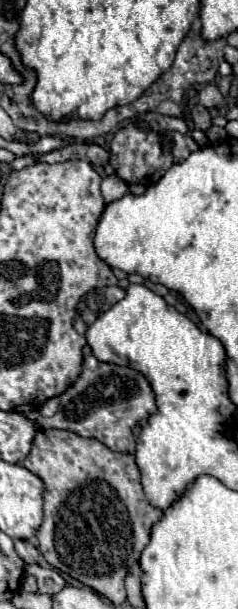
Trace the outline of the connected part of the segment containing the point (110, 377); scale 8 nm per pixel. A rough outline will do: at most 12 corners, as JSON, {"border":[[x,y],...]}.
{"border":[[83,359],[59,411],[25,417],[113,451],[135,453],[131,429],[155,413],[139,371]]}

